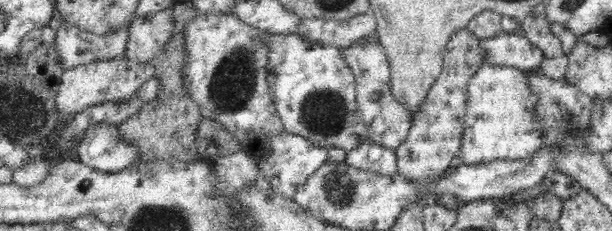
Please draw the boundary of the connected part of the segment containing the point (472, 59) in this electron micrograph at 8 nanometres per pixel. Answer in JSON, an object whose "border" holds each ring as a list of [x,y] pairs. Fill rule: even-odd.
{"border":[[[468,27],[452,33],[443,59],[443,70],[430,88],[423,110],[415,117],[404,141],[397,147],[398,170],[410,179],[438,177],[448,170],[450,162],[459,155],[463,142],[467,114],[467,85],[471,77],[487,61],[483,40]]]}

